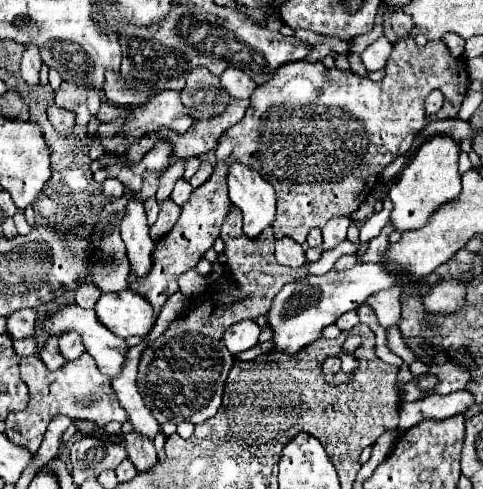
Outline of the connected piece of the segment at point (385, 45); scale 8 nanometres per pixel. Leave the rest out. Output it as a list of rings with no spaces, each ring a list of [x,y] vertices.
[[[380,37],[376,39],[372,45],[366,47],[366,51],[360,55],[362,57],[362,63],[368,71],[378,71],[386,65],[388,57],[390,57],[390,51],[392,51],[392,43],[386,39],[386,37]]]

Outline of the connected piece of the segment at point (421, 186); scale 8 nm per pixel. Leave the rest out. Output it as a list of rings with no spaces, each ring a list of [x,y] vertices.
[[[434,135],[406,163],[400,177],[398,179],[394,177],[388,197],[394,203],[392,223],[396,231],[404,233],[404,231],[422,227],[432,211],[436,211],[440,205],[460,195],[462,185],[460,185],[460,173],[458,173],[458,153],[460,153],[460,147],[454,139],[450,139],[448,135]]]

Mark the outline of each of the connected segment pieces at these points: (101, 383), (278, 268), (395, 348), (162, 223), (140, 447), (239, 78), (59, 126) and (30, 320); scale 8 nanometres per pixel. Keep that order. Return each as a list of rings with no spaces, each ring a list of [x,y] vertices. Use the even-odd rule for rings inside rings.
[[[82,353],[78,359],[68,361],[64,367],[60,367],[56,371],[48,371],[44,367],[44,363],[40,363],[38,357],[22,357],[20,377],[28,385],[30,401],[28,401],[26,409],[8,415],[4,433],[14,443],[28,447],[32,453],[36,453],[40,449],[46,427],[56,415],[66,415],[72,419],[88,419],[100,427],[104,427],[110,421],[124,423],[128,419],[126,411],[120,407],[120,403],[110,387],[110,379],[98,369],[96,361],[88,353]]]
[[[236,205],[230,207],[230,213],[226,215],[226,221],[220,231],[220,239],[224,241],[224,255],[226,255],[226,271],[230,275],[230,285],[226,285],[220,291],[208,291],[198,297],[194,297],[194,305],[180,315],[176,321],[168,325],[168,329],[142,353],[140,359],[140,369],[138,369],[138,391],[150,409],[150,413],[158,419],[158,423],[168,423],[172,421],[174,425],[188,421],[192,425],[200,425],[206,419],[214,417],[222,403],[222,391],[224,383],[228,377],[228,371],[234,363],[232,353],[228,353],[224,345],[224,331],[238,321],[244,319],[258,319],[260,315],[268,315],[274,297],[278,295],[280,287],[294,283],[298,279],[308,277],[308,261],[302,267],[284,267],[274,259],[274,231],[272,227],[264,229],[256,239],[250,239],[242,231],[242,215]]]
[[[390,327],[388,329],[388,347],[392,349],[392,353],[396,353],[396,355],[400,355],[402,359],[404,359],[404,363],[414,363],[416,359],[418,359],[418,355],[408,347],[408,343],[404,341],[404,335],[400,333],[400,329],[396,327]]]
[[[172,199],[162,201],[162,203],[160,203],[160,215],[158,215],[158,221],[150,227],[152,239],[156,241],[160,235],[166,235],[166,233],[174,227],[174,223],[178,221],[178,217],[180,217],[180,207],[178,207]]]
[[[132,431],[132,433],[124,435],[124,441],[126,441],[126,447],[128,447],[128,459],[134,463],[138,473],[144,473],[158,463],[154,445],[148,443],[148,439],[144,439],[142,435],[136,435]]]
[[[228,67],[220,75],[220,83],[232,97],[238,97],[238,99],[248,99],[256,87],[256,83],[244,71],[232,69],[232,67]]]
[[[50,105],[48,107],[48,121],[52,123],[52,127],[62,133],[62,135],[68,135],[74,131],[76,127],[76,115],[72,111],[66,111],[66,109],[60,109],[56,105]]]
[[[20,309],[14,311],[6,321],[6,331],[12,339],[22,339],[36,335],[36,309]]]

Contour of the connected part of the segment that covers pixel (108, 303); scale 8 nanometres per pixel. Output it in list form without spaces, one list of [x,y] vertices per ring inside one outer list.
[[[124,289],[120,293],[104,293],[98,299],[94,311],[100,323],[104,323],[104,327],[118,337],[142,337],[156,323],[156,315],[150,303],[146,303],[146,299],[132,289]]]

